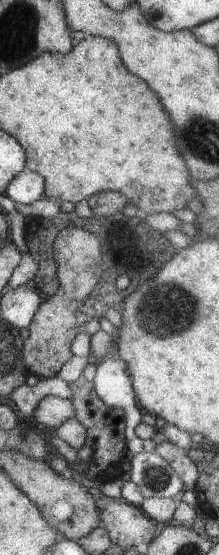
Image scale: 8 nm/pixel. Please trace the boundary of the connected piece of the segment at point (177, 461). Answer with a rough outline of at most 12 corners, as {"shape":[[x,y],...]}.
{"shape":[[167,441],[155,453],[180,476],[183,492],[195,490],[199,473],[186,451]]}

